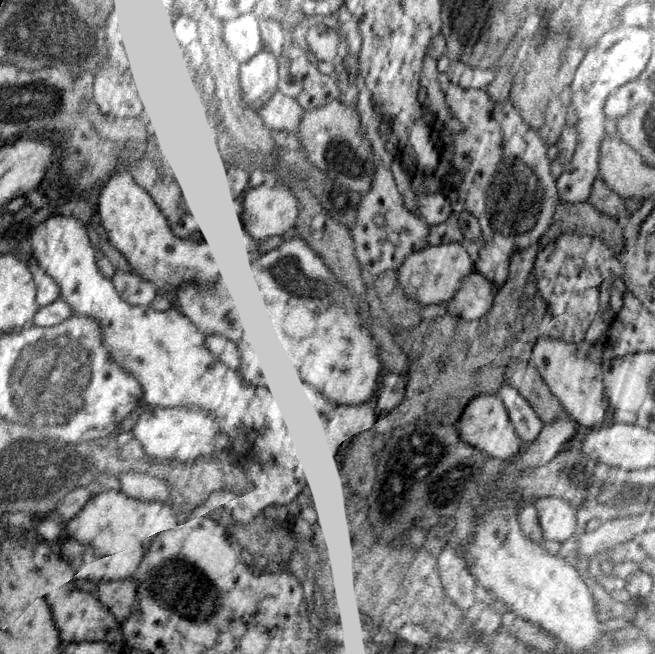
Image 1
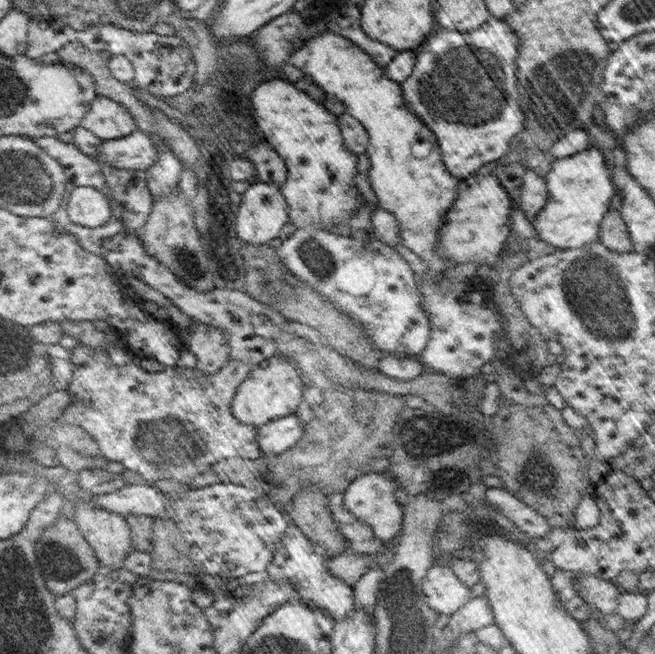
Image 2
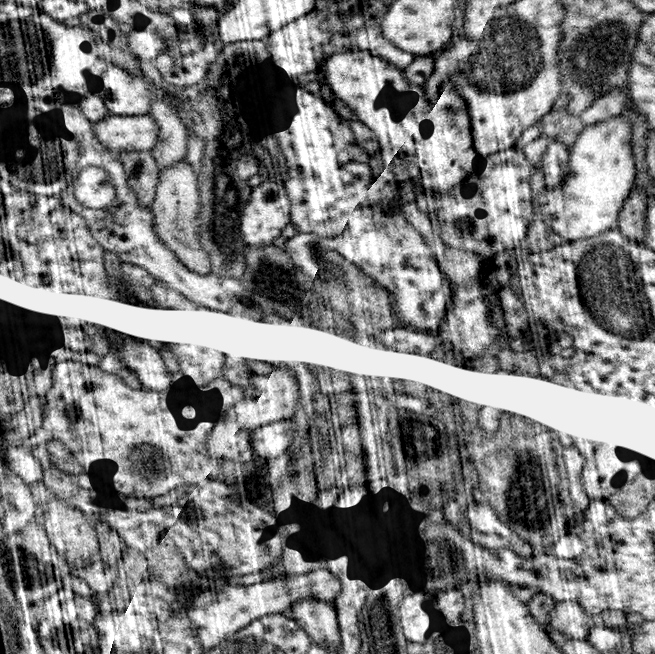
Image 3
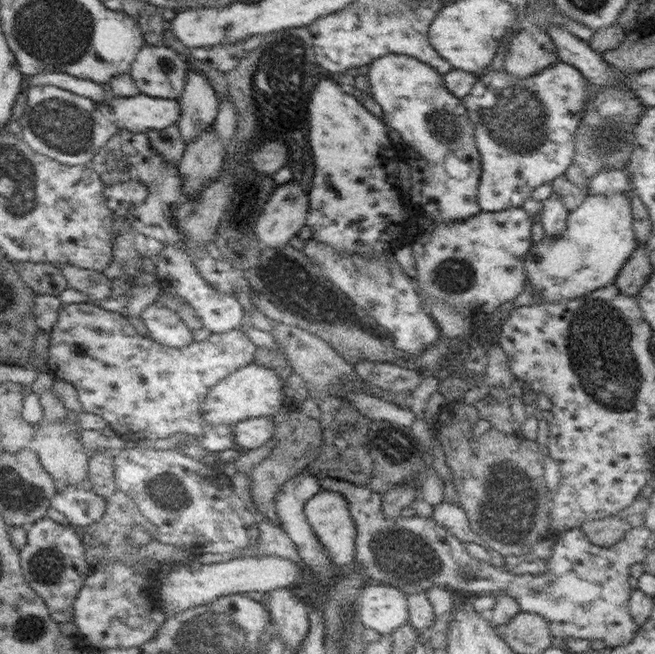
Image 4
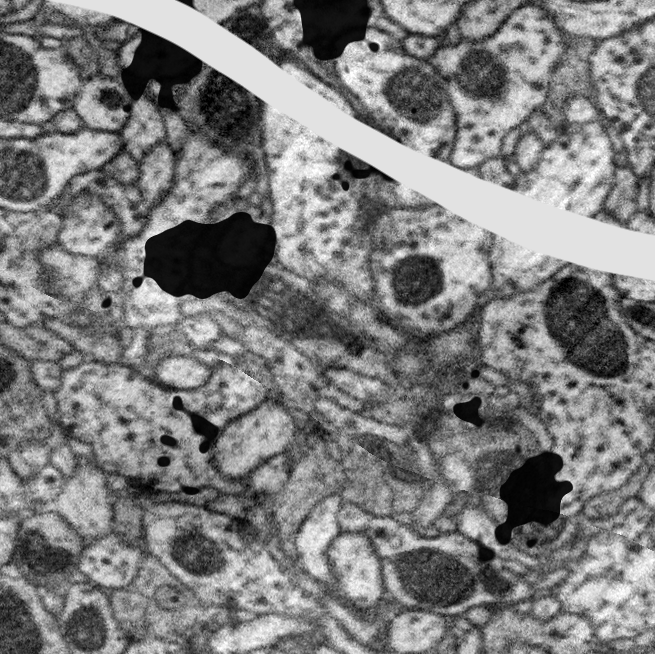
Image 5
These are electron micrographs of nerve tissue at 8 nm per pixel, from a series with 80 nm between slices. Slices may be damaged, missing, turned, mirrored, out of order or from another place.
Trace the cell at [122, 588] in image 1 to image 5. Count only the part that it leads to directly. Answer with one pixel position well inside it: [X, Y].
[622, 203]

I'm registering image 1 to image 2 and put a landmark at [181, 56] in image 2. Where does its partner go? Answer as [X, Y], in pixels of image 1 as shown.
[107, 102]

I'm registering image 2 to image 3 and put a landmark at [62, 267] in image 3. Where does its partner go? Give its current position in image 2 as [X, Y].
[64, 283]

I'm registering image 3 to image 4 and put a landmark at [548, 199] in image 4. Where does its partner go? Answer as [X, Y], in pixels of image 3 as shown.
[546, 131]

